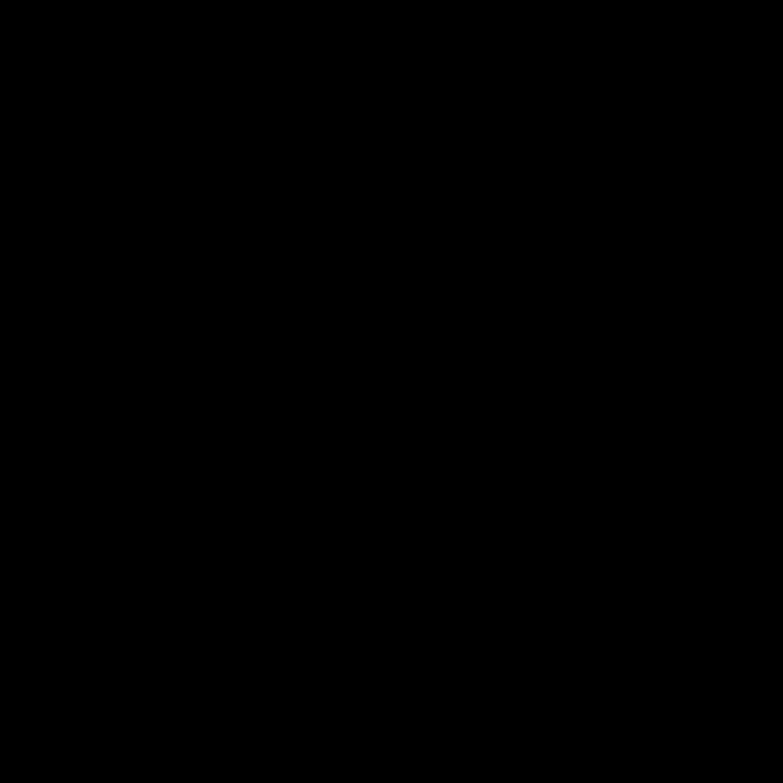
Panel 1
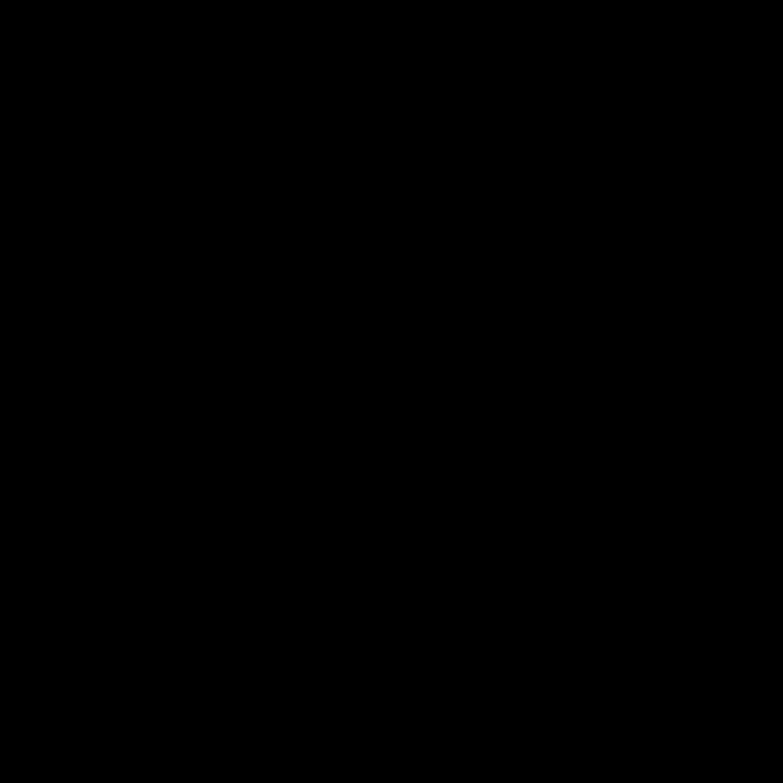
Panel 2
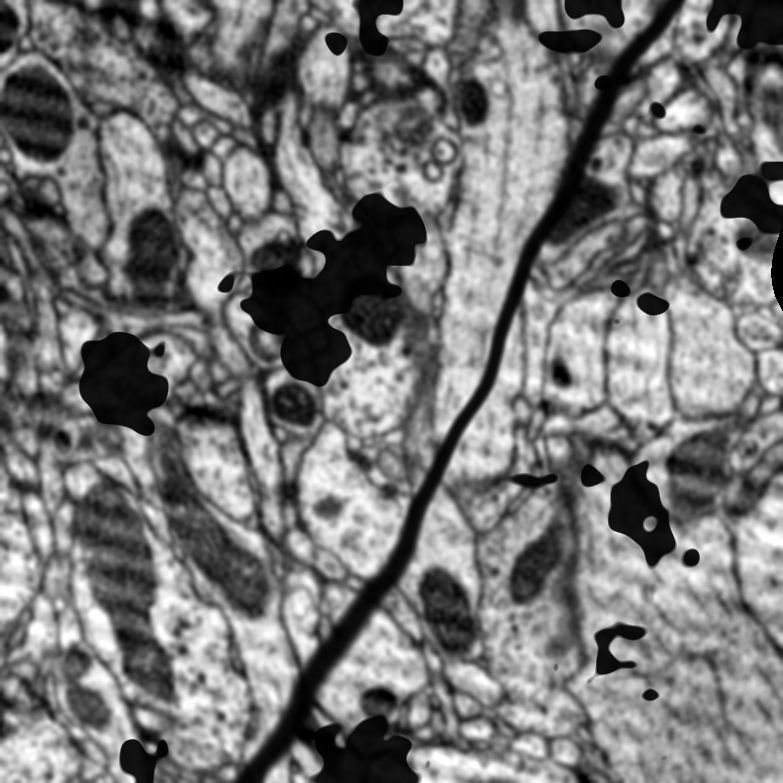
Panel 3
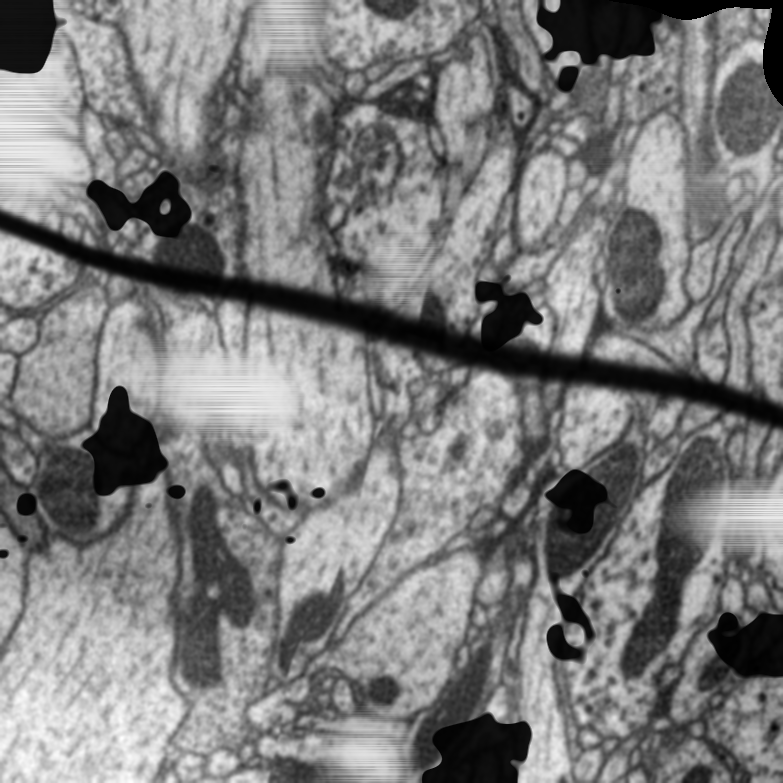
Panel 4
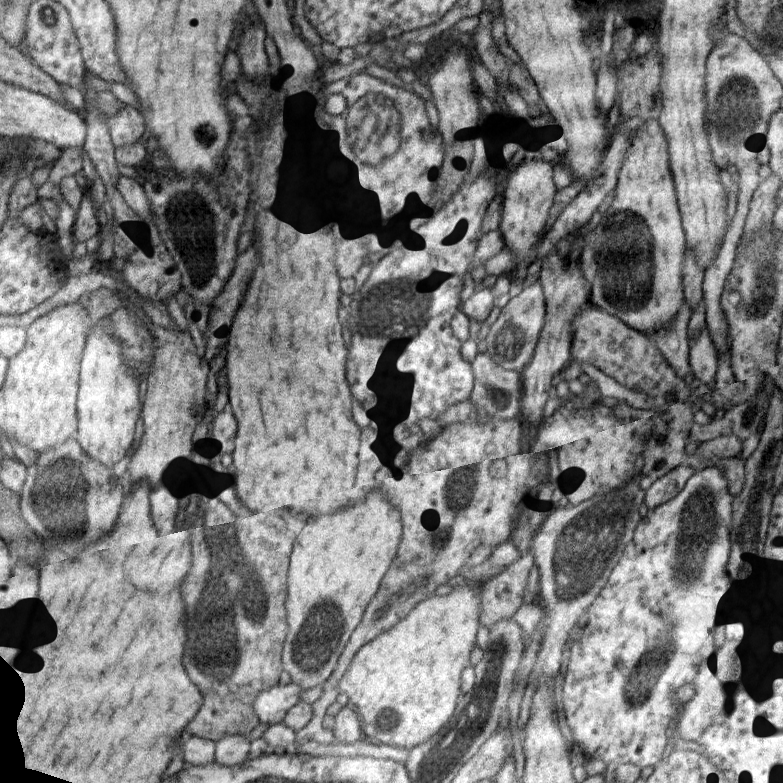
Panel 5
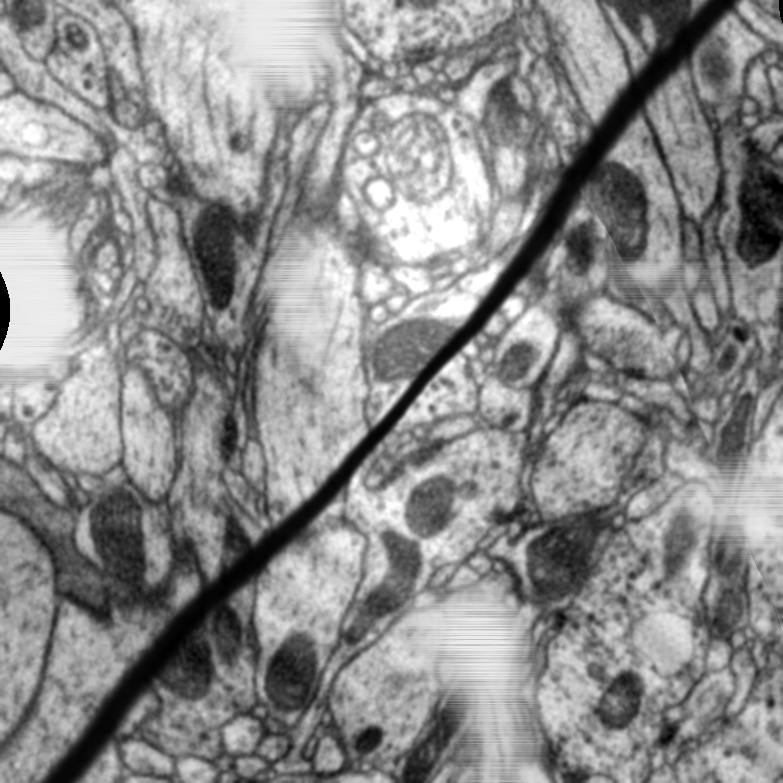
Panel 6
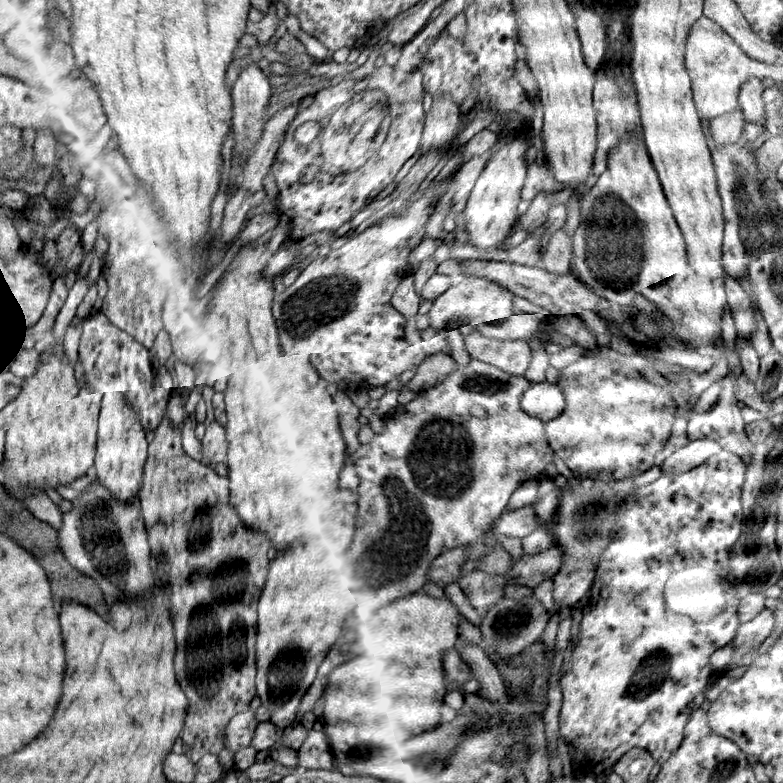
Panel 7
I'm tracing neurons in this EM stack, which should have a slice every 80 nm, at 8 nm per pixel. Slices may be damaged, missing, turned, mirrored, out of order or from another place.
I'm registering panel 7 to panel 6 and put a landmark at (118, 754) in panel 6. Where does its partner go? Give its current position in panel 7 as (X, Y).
(167, 773)

